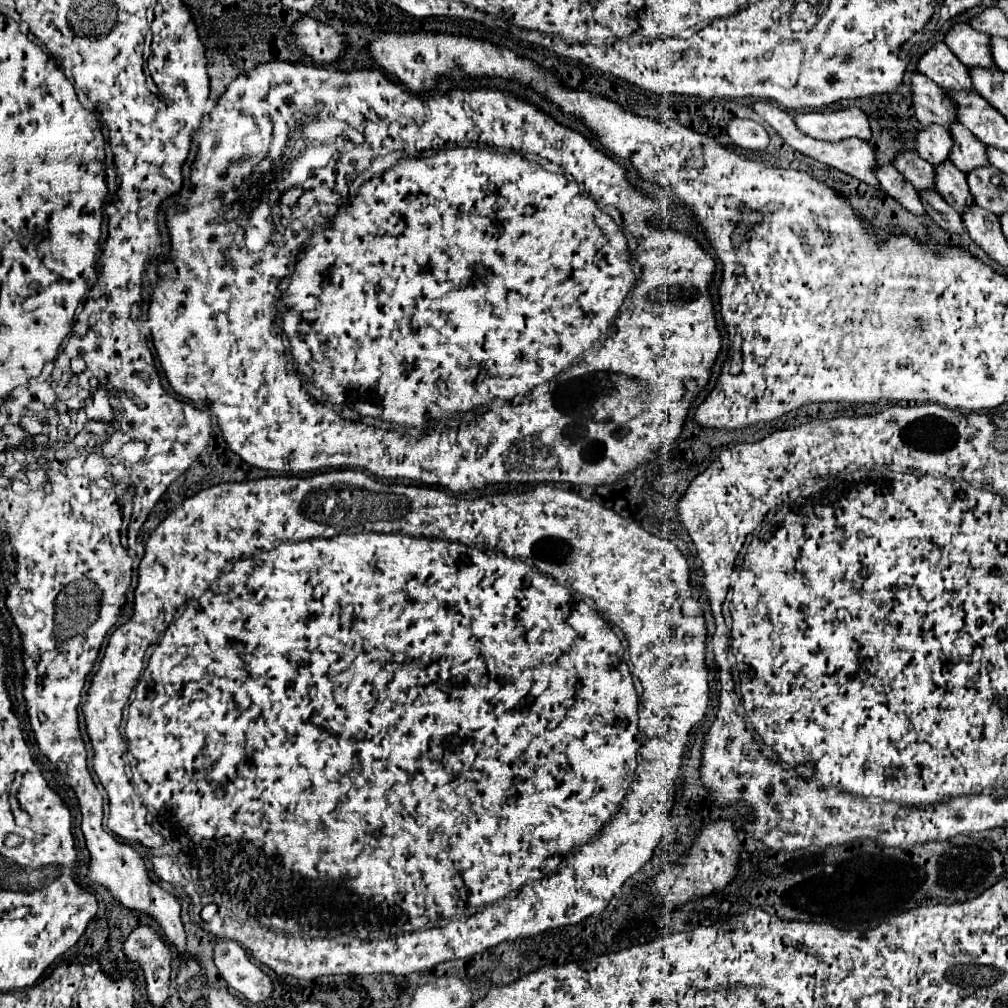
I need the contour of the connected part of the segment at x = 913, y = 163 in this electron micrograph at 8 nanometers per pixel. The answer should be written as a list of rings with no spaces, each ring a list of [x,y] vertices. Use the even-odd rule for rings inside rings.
[[[900,153],[894,161],[894,167],[908,183],[912,183],[916,191],[934,189],[934,167],[928,165],[928,161],[922,161],[918,153]]]

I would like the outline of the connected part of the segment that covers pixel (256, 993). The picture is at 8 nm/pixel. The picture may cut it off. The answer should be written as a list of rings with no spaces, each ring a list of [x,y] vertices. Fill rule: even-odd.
[[[218,941],[214,947],[214,965],[234,991],[250,1003],[262,1003],[272,995],[272,981],[252,961],[242,961],[242,955],[246,953],[238,943]]]

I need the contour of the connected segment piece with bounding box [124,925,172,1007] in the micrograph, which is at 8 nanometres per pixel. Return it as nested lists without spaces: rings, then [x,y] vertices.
[[[138,925],[128,935],[124,943],[124,953],[130,961],[138,961],[138,965],[144,969],[150,1003],[160,1007],[168,997],[168,985],[172,973],[170,947],[160,939],[156,929],[148,925]]]

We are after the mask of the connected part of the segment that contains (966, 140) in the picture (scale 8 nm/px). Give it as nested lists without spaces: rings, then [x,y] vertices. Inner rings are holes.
[[[952,123],[950,133],[954,137],[954,149],[950,159],[962,173],[970,173],[972,169],[988,165],[986,145],[980,145],[980,141],[976,141],[976,137],[972,137],[972,133],[964,129],[964,125]]]

